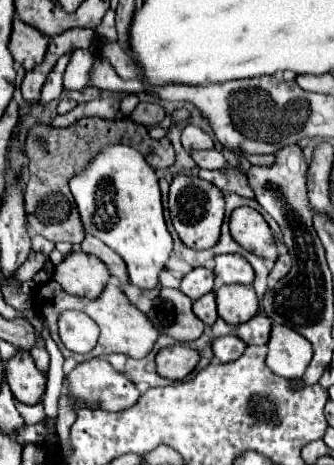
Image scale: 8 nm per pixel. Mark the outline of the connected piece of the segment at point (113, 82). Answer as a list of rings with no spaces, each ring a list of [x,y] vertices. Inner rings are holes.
[[[97,60],[93,70],[91,70],[91,86],[99,88],[99,90],[111,90],[111,92],[119,92],[119,94],[141,94],[146,92],[141,82],[125,82],[123,78],[117,76],[115,68],[107,62],[107,60]]]

